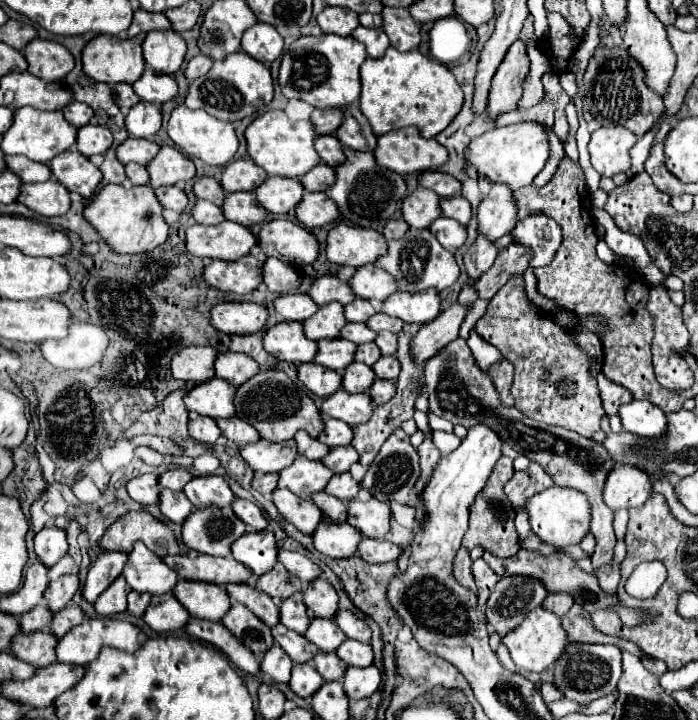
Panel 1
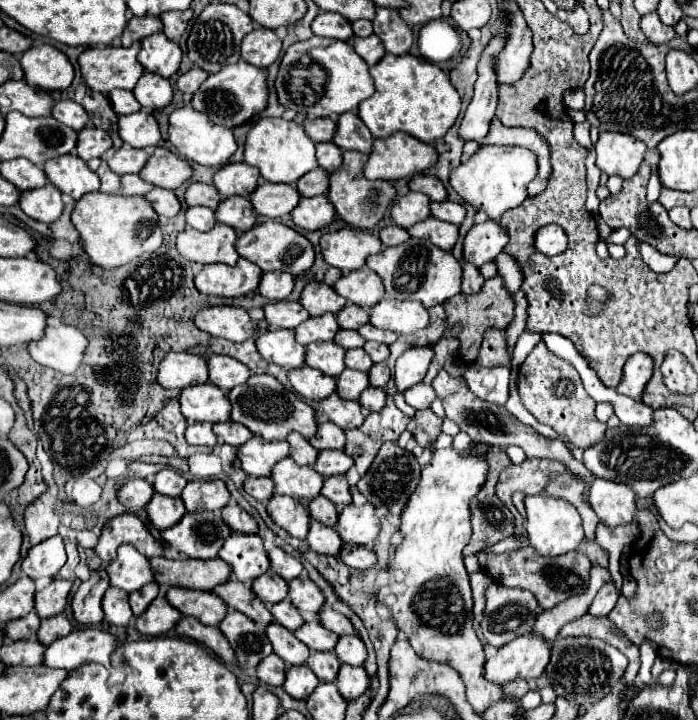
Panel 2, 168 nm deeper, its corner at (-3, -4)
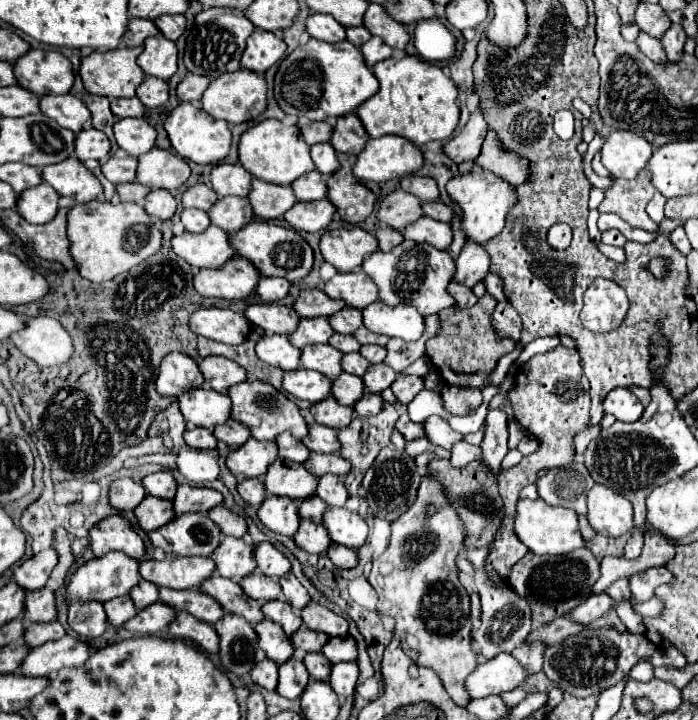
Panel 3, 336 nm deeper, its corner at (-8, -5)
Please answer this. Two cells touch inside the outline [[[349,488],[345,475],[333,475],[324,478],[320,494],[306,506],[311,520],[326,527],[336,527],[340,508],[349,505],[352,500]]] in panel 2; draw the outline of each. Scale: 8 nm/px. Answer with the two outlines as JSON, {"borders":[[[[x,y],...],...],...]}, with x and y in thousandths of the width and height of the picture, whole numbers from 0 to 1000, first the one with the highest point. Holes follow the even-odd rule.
{"borders":[[[[477,660],[464,664],[463,678],[460,678],[458,688],[474,696],[484,708],[503,699],[501,675],[497,672],[494,660]]],[[[457,686],[450,690],[438,706],[446,722],[460,726],[467,732],[481,732],[481,726],[486,722],[486,708],[463,688]]]]}

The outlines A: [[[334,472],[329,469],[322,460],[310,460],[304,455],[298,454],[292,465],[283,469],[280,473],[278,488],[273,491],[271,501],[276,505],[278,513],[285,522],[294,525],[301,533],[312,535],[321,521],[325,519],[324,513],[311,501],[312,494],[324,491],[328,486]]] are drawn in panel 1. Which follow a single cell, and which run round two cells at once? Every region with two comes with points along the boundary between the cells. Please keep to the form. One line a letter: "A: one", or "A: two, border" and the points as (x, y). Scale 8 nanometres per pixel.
A: two, border (278, 488), (287, 487), (299, 497), (310, 500)

